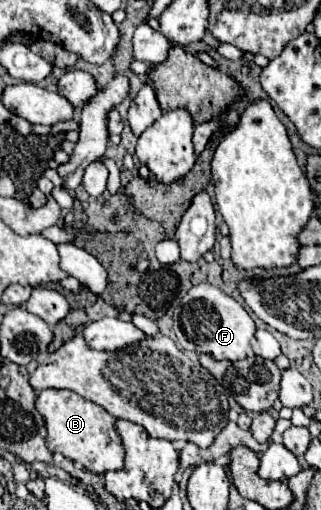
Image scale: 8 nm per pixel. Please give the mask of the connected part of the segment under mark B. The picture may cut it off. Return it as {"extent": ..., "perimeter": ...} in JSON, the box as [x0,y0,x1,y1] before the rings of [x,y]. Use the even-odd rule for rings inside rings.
{"extent":[37,389,125,475],"perimeter":[[[47,389],[37,395],[37,411],[45,417],[47,447],[53,453],[63,453],[67,459],[81,463],[85,469],[103,475],[105,471],[121,471],[125,463],[125,447],[115,429],[117,417],[101,405],[83,399],[73,391]]]}

